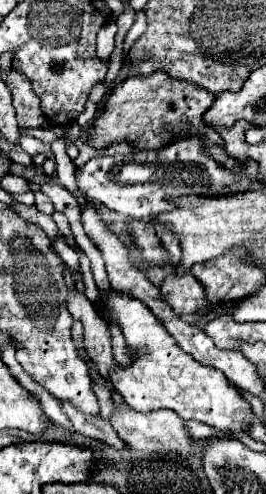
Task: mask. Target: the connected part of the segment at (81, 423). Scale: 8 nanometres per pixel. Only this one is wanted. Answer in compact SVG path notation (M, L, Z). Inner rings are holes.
M62 401L60 405L68 413L72 425L74 425L74 431L78 431L94 441L102 441L114 449L128 449L128 445L118 437L116 429L102 417L86 417L84 413L78 413L78 409L74 409L74 405L66 405L66 401Z

